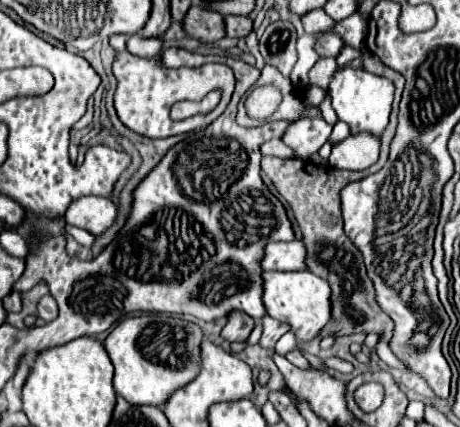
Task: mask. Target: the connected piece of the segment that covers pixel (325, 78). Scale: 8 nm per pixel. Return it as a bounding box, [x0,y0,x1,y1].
[310,58,336,90]

